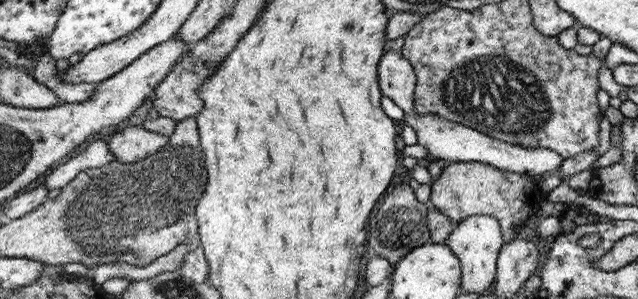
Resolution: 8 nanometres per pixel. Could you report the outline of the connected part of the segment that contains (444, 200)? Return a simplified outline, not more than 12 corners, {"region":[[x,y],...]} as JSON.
{"region":[[453,162],[432,206],[456,225],[491,215],[505,243],[540,208],[532,177]]}

